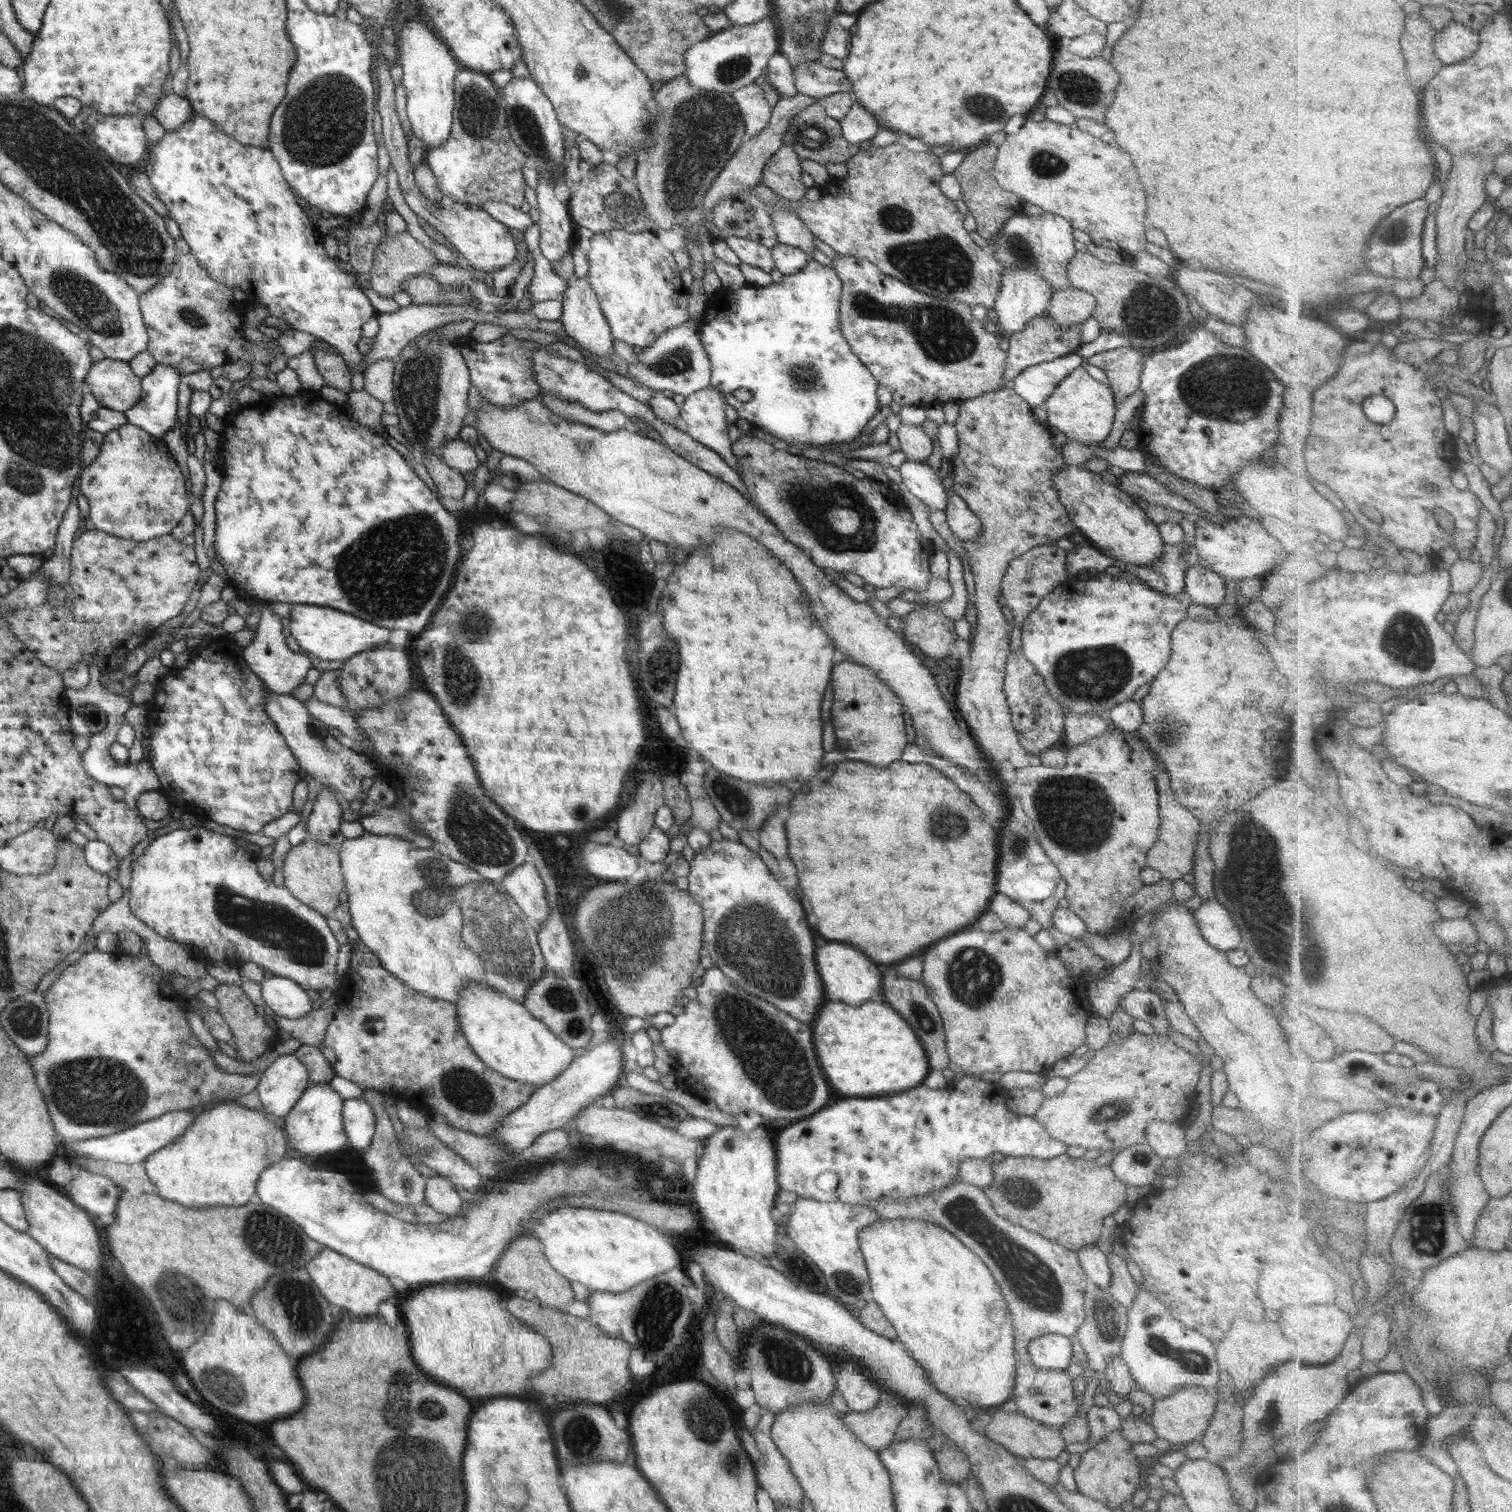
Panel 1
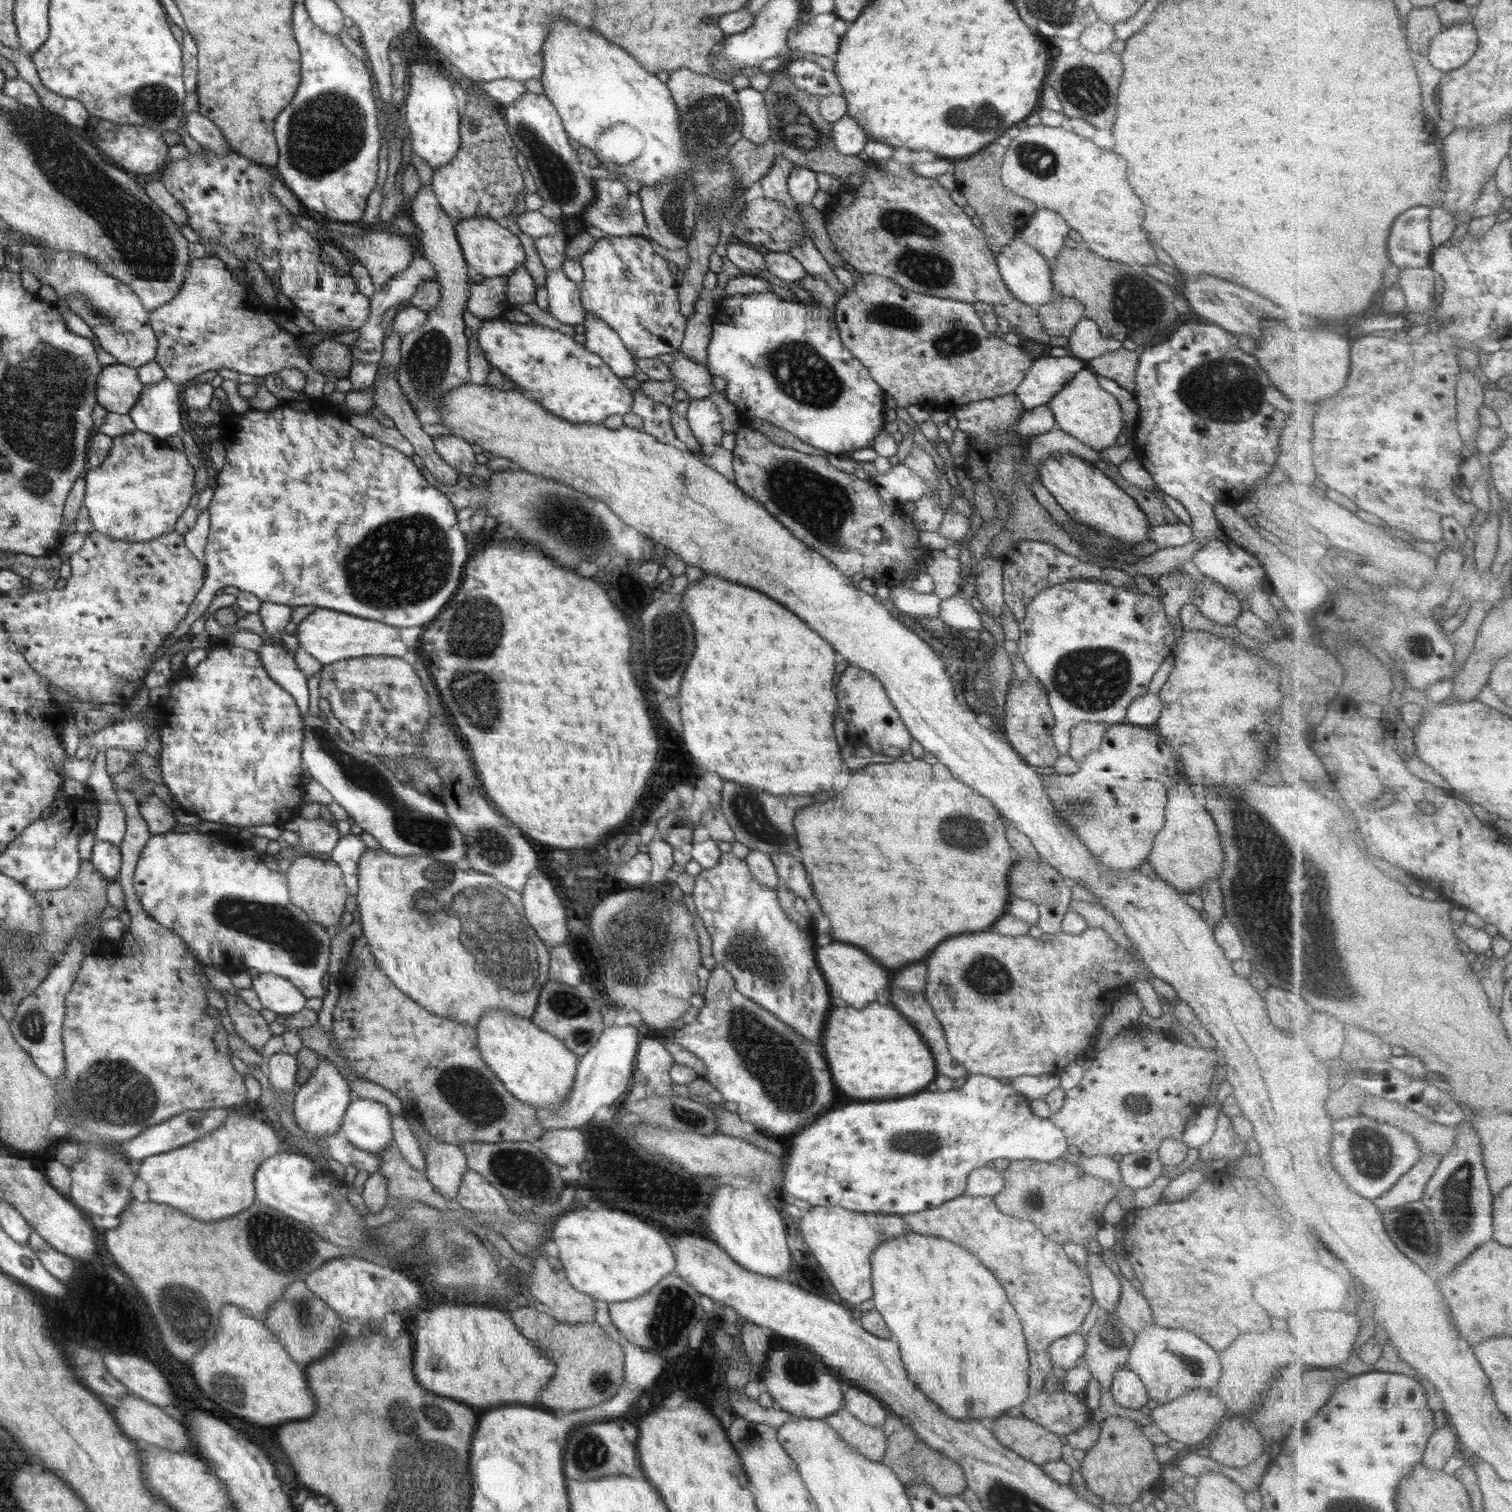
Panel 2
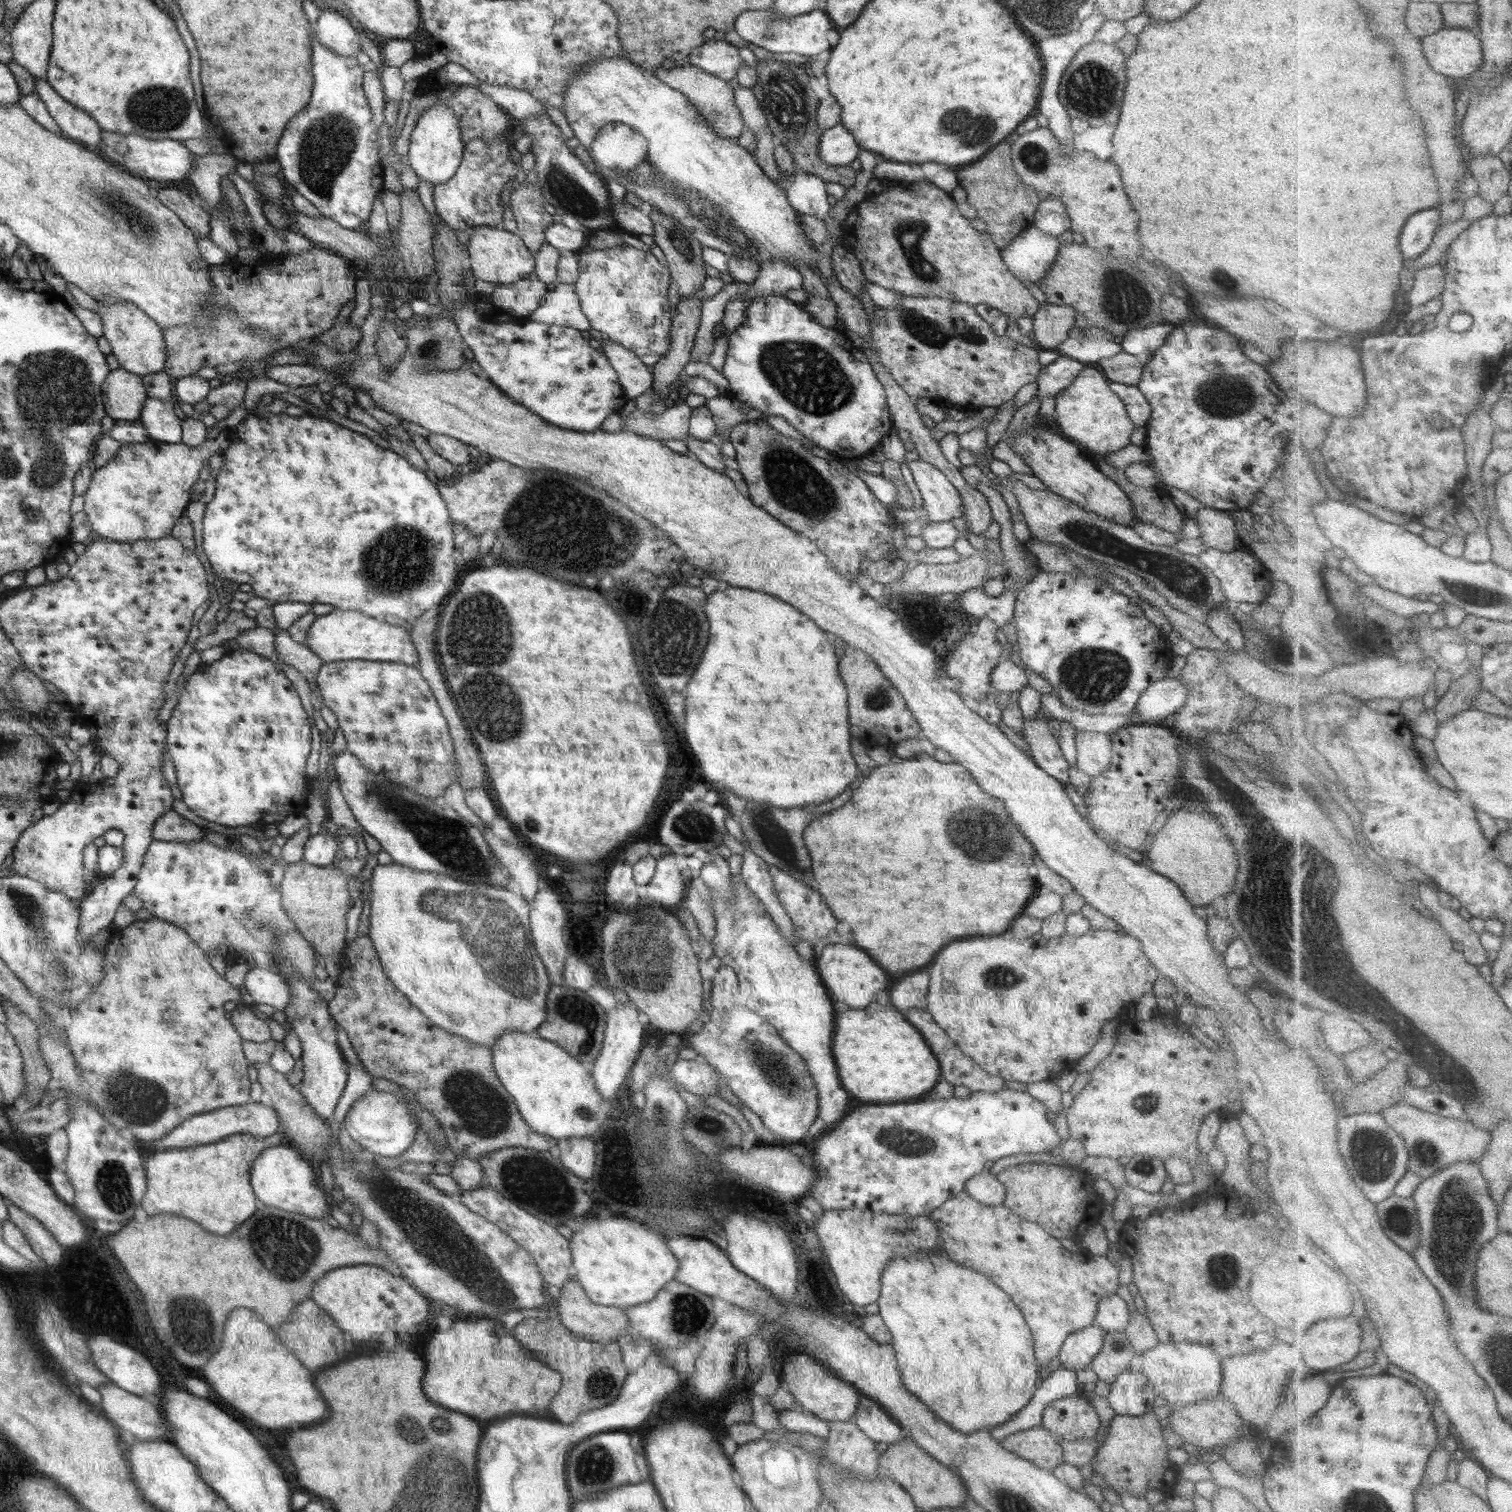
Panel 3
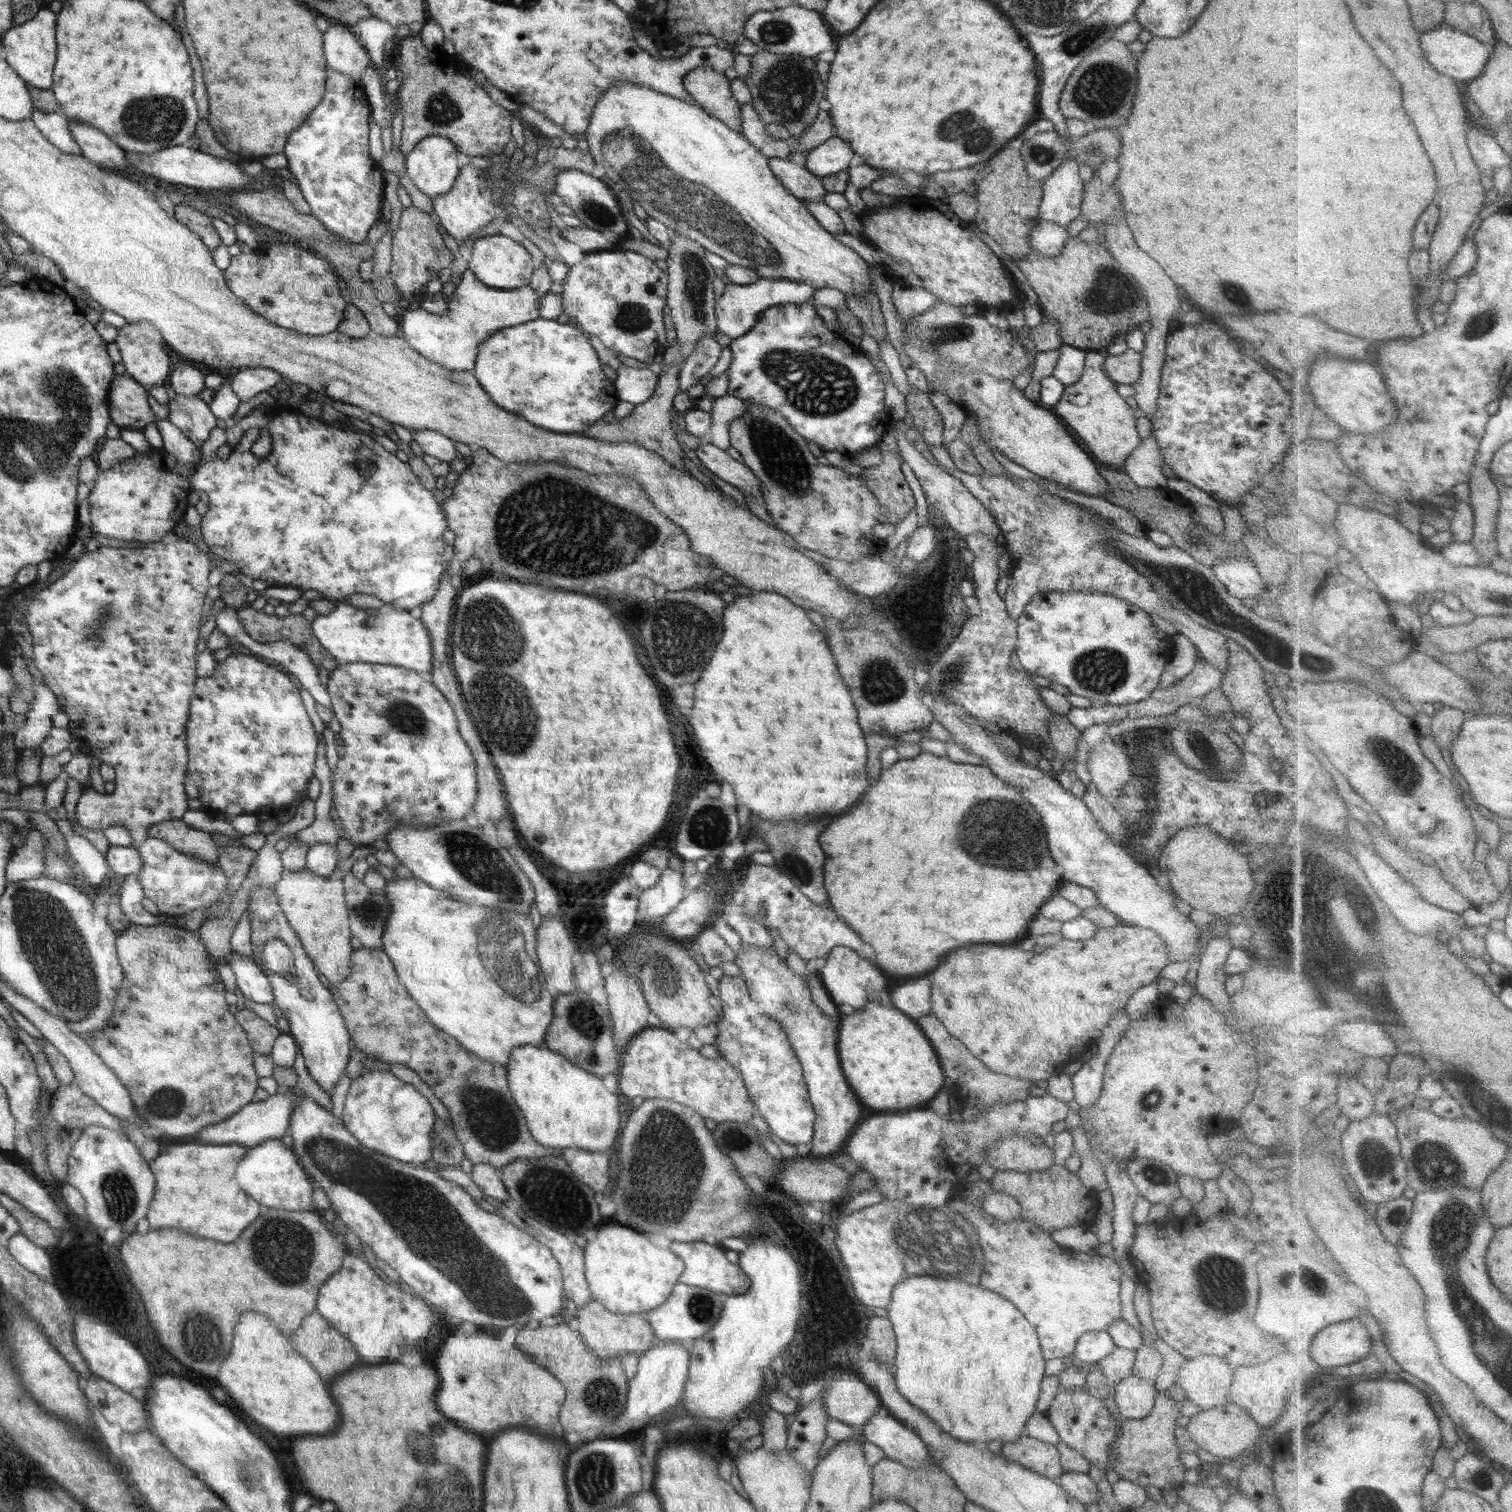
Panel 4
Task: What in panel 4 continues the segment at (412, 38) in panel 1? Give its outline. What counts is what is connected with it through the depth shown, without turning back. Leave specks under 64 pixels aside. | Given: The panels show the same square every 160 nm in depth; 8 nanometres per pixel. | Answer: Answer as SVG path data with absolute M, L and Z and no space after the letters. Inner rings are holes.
M442 135L421 140L405 160L412 182L432 199L452 190L461 172L457 145Z

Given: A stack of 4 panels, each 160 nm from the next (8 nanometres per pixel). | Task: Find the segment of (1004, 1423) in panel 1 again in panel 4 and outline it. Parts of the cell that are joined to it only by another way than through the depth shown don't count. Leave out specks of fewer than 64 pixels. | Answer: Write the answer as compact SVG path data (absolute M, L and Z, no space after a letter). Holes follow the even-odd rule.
M1026 1434L1020 1435L1015 1442L1004 1443L1000 1454L1050 1480L1057 1481L1065 1471L1061 1465L1061 1455L1056 1445L1048 1444Z

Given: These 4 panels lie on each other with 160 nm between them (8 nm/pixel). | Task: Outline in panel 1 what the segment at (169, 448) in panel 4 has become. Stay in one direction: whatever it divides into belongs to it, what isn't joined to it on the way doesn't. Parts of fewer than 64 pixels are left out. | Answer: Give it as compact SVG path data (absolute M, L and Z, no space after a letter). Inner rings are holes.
M164 363L152 369L148 376L141 377L144 398L136 406L124 411L128 423L138 425L157 437L176 426L176 396L182 374Z

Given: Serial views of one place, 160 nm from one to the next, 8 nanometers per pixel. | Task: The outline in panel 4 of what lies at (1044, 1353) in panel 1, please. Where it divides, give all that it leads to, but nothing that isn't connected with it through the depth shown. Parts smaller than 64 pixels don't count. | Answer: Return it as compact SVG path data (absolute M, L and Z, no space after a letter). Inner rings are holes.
M1092 1331L1084 1333L1076 1343L1076 1348L1070 1356L1082 1367L1091 1362L1098 1362L1108 1356L1116 1348L1115 1342L1106 1331Z

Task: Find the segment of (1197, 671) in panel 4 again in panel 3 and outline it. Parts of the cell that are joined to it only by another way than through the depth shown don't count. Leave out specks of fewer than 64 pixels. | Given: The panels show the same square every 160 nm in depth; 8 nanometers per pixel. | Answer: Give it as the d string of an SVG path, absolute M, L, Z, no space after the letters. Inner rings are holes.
M1163 677L1151 684L1138 699L1132 714L1142 724L1159 724L1162 718L1168 718L1178 710L1187 699L1189 690L1179 679Z

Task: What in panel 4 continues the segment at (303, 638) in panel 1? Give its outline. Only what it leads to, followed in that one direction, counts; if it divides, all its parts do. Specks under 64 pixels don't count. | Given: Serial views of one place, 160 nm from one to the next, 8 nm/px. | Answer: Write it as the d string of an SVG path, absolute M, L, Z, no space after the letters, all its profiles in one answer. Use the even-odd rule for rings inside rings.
M338 602L337 609L318 615L312 621L313 635L339 663L387 664L430 674L434 656L432 636L424 621L414 619L408 610L388 606L372 612Z

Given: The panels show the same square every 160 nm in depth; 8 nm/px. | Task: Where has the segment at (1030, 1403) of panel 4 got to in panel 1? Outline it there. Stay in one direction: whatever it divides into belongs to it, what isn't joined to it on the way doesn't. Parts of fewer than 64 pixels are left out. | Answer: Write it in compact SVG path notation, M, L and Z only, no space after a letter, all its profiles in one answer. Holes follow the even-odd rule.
M880 1219L858 1233L858 1242L871 1280L872 1299L878 1303L885 1317L893 1324L898 1340L904 1343L909 1355L917 1360L920 1366L925 1366L930 1370L931 1375L926 1374L926 1376L935 1388L943 1392L950 1400L959 1400L957 1403L963 1404L968 1409L980 1407L999 1408L1003 1402L1013 1398L1012 1388L1014 1388L1016 1380L1016 1367L1020 1363L1013 1345L1015 1343L1013 1319L1009 1317L1006 1300L1000 1294L998 1284L994 1282L990 1270L986 1268L982 1259L976 1256L965 1244L962 1244L960 1239L956 1238L951 1232L938 1227L936 1224L928 1224L924 1220Z

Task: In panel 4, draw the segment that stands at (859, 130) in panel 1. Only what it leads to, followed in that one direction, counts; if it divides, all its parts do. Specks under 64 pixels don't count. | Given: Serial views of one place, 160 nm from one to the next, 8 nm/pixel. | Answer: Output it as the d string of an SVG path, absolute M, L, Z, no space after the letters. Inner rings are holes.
M836 135L806 154L805 167L820 178L834 177L838 172L849 167L848 164L854 154L850 144Z

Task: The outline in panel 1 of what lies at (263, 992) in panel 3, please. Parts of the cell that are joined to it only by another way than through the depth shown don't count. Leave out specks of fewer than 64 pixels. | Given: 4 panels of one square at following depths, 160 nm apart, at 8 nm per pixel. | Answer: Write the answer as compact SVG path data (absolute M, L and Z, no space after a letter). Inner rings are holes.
M274 975L265 978L260 986L262 1001L278 1016L296 1020L312 1010L308 992L297 981Z

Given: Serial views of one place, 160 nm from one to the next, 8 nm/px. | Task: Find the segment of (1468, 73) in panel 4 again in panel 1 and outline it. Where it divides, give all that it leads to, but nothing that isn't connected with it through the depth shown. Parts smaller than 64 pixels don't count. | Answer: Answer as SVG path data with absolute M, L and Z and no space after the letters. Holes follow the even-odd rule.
M1455 21L1437 35L1436 50L1446 65L1458 65L1472 58L1482 45L1479 31Z

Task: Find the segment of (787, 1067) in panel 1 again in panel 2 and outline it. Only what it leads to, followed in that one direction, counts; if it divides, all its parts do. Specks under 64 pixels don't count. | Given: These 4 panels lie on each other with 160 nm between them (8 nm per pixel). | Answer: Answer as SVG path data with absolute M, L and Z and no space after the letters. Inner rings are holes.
M717 966L711 971L711 976L708 979L706 986L706 992L704 992L704 1006L700 1010L698 1016L693 1022L685 1024L682 1029L674 1029L669 1032L669 1036L672 1041L678 1042L680 1046L684 1046L688 1052L692 1052L694 1056L697 1056L704 1066L706 1066L706 1074L704 1079L708 1081L716 1090L720 1091L725 1105L733 1107L737 1115L747 1124L755 1123L756 1130L768 1137L787 1139L795 1132L802 1130L805 1126L810 1126L823 1112L826 1111L828 1102L832 1100L832 1090L834 1090L834 1084L830 1080L830 1072L826 1068L825 1057L822 1056L821 1047L811 1040L805 1039L804 1036L799 1035L791 1026L783 1023L775 1014L764 1010L764 1008L754 1003L754 1000L749 1000L746 996L743 996L741 992L735 987L735 980L723 967Z

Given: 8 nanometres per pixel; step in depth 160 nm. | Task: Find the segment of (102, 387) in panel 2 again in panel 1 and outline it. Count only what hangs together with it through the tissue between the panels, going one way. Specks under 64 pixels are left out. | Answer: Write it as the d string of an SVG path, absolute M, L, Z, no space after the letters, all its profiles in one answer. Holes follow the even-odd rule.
M105 358L98 361L91 368L87 382L99 404L110 410L123 413L144 398L141 376L123 360Z

